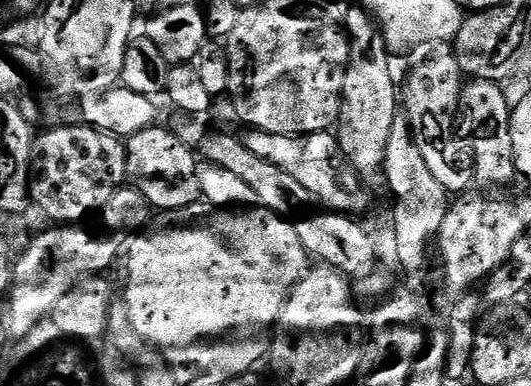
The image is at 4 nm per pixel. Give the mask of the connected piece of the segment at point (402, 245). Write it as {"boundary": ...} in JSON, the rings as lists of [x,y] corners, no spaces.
{"boundary":[[[397,118],[390,130],[390,138],[386,142],[386,154],[382,165],[382,176],[388,179],[388,188],[396,199],[392,208],[392,236],[396,239],[396,260],[409,272],[416,276],[428,264],[428,247],[433,247],[439,237],[442,218],[446,218],[450,194],[430,174],[430,166],[422,159],[412,128],[407,119]]]}

